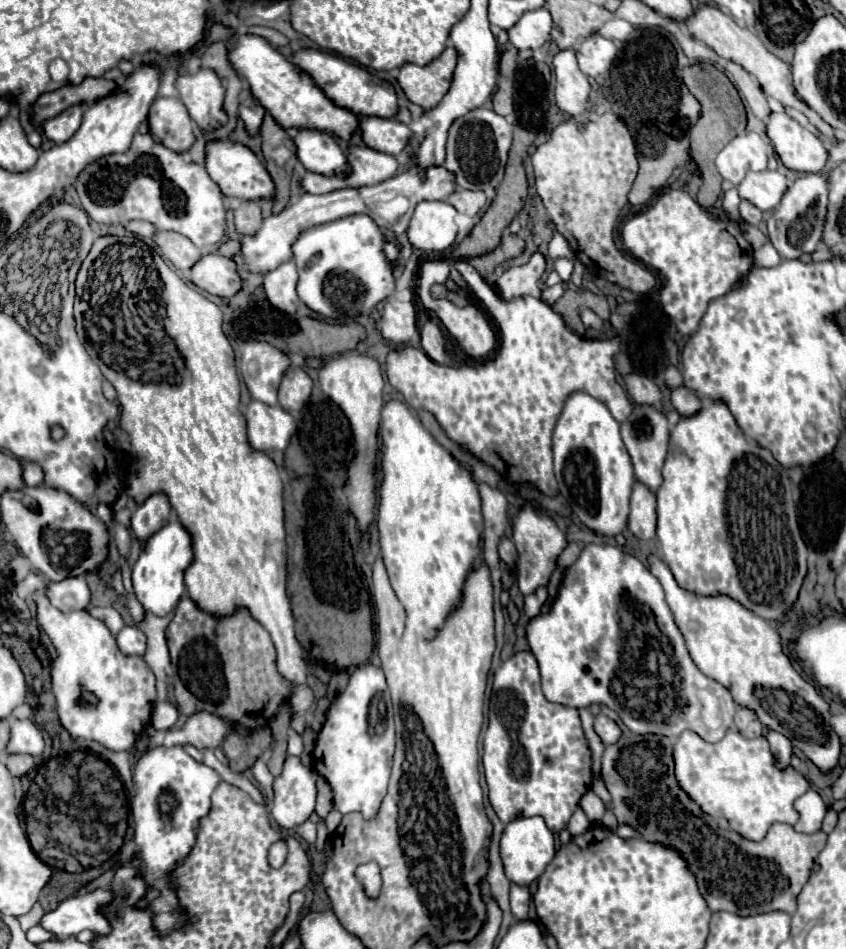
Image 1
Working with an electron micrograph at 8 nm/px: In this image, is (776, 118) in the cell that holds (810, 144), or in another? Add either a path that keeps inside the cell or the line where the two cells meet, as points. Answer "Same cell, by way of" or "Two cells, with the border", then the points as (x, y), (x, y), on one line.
Same cell, by way of (789, 137)

